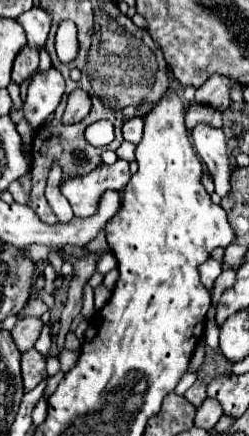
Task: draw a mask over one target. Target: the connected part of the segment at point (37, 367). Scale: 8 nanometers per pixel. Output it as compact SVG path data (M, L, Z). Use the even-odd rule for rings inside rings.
M37 349L25 351L21 357L21 371L23 371L25 391L31 391L39 381L43 381L47 377L45 357Z

